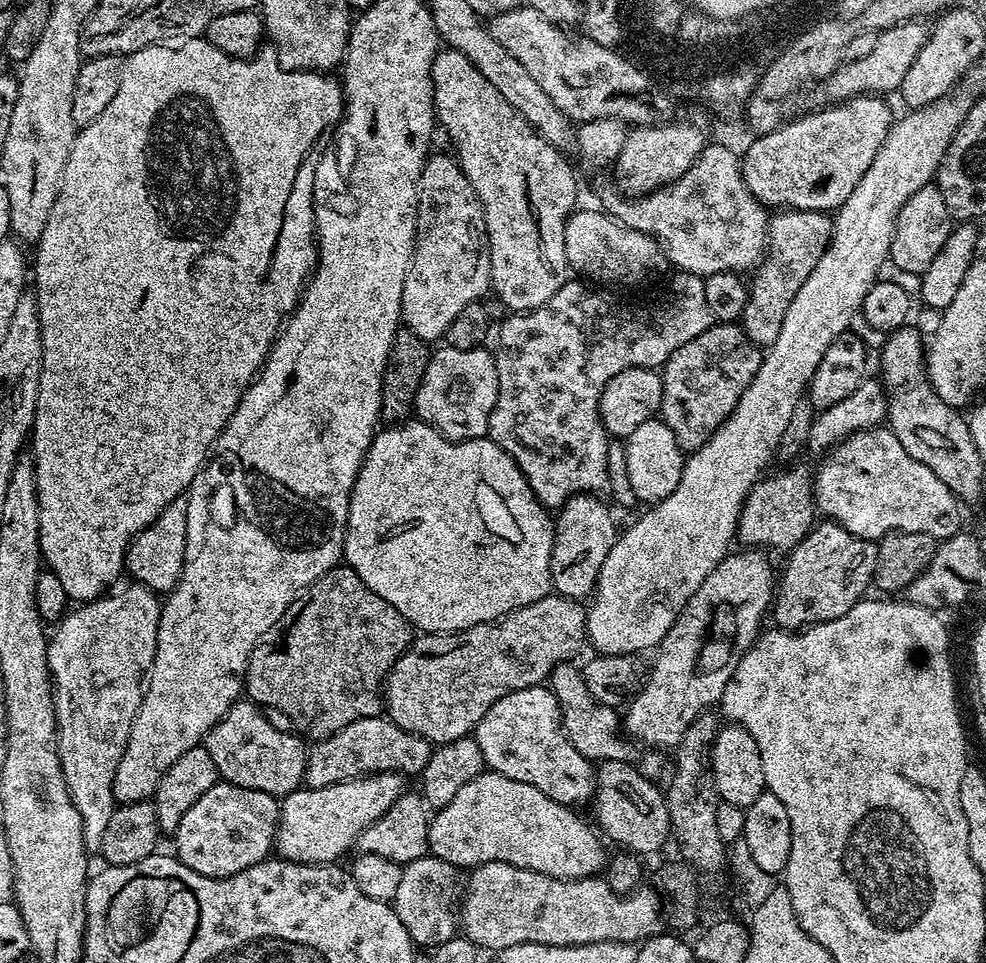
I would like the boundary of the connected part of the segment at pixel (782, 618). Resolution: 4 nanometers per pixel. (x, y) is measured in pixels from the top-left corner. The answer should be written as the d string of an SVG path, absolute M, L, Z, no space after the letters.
M835 522L817 523L808 535L800 539L799 544L787 553L788 565L784 568L784 577L779 577L778 591L774 596L774 616L776 612L777 629L786 632L799 632L811 628L814 624L830 622L834 618L845 616L855 604L865 599L864 592L873 583L876 574L876 544L863 540L847 532Z

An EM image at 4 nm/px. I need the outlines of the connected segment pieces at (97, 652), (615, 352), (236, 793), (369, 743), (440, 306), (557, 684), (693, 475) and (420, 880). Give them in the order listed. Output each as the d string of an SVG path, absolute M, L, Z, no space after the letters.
M132 582L129 585L129 588L124 588L121 592L113 591L111 594L105 594L97 599L89 600L73 607L76 609L73 612L71 609L64 619L55 625L54 631L56 633L51 633L48 641L48 671L52 674L54 695L56 697L56 739L58 741L60 765L62 766L62 774L66 778L66 786L68 787L70 798L82 818L84 846L92 854L99 853L102 834L106 834L106 825L110 822L112 811L118 807L114 798L114 774L118 770L118 762L122 762L122 754L130 738L132 723L136 717L137 710L140 709L140 702L146 687L146 677L154 662L156 643L158 642L158 626L160 625L160 609L162 607L161 597L153 592L151 588L145 586L145 584Z
M681 271L675 275L665 292L644 296L641 300L632 296L615 296L612 293L615 291L607 287L593 286L580 278L569 278L554 298L547 300L541 308L509 315L509 320L501 326L500 345L494 348L498 394L490 414L487 435L514 458L545 508L558 510L572 496L600 494L608 487L610 437L600 421L599 407L580 408L580 396L599 398L606 382L627 368L659 369L674 350L686 346L686 342L712 327L714 317L706 302L704 277Z
M218 782L178 822L174 855L190 870L214 878L233 876L269 859L274 848L276 826L280 822L277 797L262 790L250 790L237 784Z
M383 715L358 718L358 722L350 722L350 726L338 730L338 734L317 740L307 749L308 766L304 772L304 784L309 788L325 788L381 772L415 777L423 772L426 762L430 762L433 751L429 740L398 727Z
M429 155L424 163L420 179L420 201L416 207L416 248L412 251L412 265L406 274L406 286L402 286L400 315L403 327L408 328L425 342L447 337L450 322L466 310L466 306L477 303L480 295L489 291L492 283L490 250L488 249L488 227L484 221L484 207L476 196L474 186L458 163L455 155Z
M572 662L558 664L550 677L550 687L560 707L560 721L564 723L565 736L574 746L574 750L578 750L578 754L582 754L590 761L628 760L629 741L622 735L622 720L617 709L611 704L598 702L598 698L590 694L590 690L584 684L581 669L575 668L574 665Z
M947 95L925 108L913 108L905 120L897 119L893 123L874 162L870 162L870 168L866 174L862 174L858 186L854 186L854 194L850 194L850 198L846 198L846 202L835 209L832 240L818 258L814 270L810 270L806 282L802 282L798 294L794 294L794 302L790 302L790 310L786 310L786 318L782 318L778 338L767 345L758 374L750 386L746 386L736 408L722 422L719 430L685 459L682 478L678 478L674 494L651 505L644 510L648 512L642 513L633 522L632 528L619 533L615 546L610 554L606 554L606 562L602 562L600 567L594 599L591 601L593 604L590 604L588 611L588 640L599 655L626 656L644 652L647 648L655 649L674 626L688 599L696 593L698 586L702 586L706 574L710 574L710 570L714 570L714 566L721 564L729 555L732 540L734 544L738 532L740 507L753 486L760 483L765 475L764 467L773 463L776 447L786 426L790 426L790 418L794 418L794 410L805 399L808 384L816 373L816 367L822 362L825 350L851 329L848 327L852 319L856 320L861 315L867 291L881 275L880 267L889 263L888 251L902 206L906 206L910 194L918 194L918 190L936 179L942 158L970 107L969 101L952 99L951 95Z
M431 854L403 865L402 883L398 885L398 894L390 903L395 908L398 918L402 918L402 926L406 926L413 945L429 944L429 946L435 946L457 935L458 916L454 911L454 904L452 908L452 887L456 884L456 875L458 875L458 869L455 864L448 864L445 860L440 860Z

